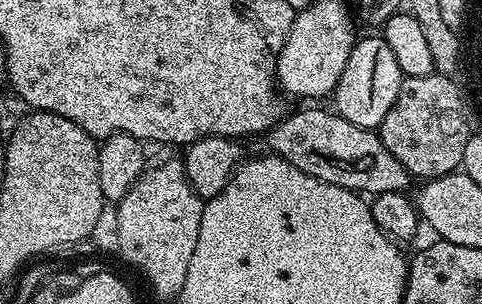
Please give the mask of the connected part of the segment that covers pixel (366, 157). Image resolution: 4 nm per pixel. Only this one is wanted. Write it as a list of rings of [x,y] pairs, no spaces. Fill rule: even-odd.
[[[332,108],[329,109],[301,109],[298,113],[290,112],[286,117],[273,126],[268,133],[264,134],[263,141],[270,154],[275,157],[281,157],[291,167],[299,167],[307,175],[319,179],[323,183],[332,185],[342,185],[345,189],[352,189],[353,192],[365,195],[376,195],[395,191],[396,193],[405,193],[408,190],[411,176],[395,155],[387,151],[378,134],[371,129],[355,127],[355,123],[347,123]]]

